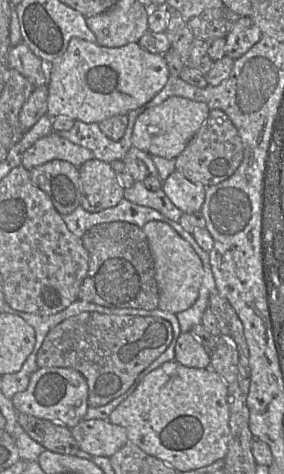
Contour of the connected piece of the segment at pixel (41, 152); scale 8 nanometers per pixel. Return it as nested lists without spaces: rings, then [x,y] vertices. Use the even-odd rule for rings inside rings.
[[[52,131],[29,147],[23,154],[22,166],[31,170],[32,168],[44,164],[54,159],[65,160],[72,163],[77,168],[86,161],[95,158],[94,153],[80,145]]]

